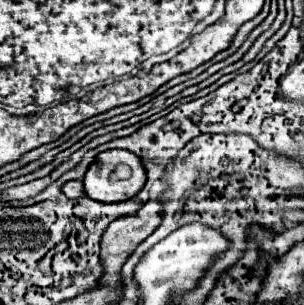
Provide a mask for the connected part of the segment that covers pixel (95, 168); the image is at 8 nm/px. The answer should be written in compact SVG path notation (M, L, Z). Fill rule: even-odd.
M105 150L89 166L85 174L85 196L99 202L123 202L133 198L145 184L145 168L129 150ZM117 166L129 166L129 178L117 178Z

